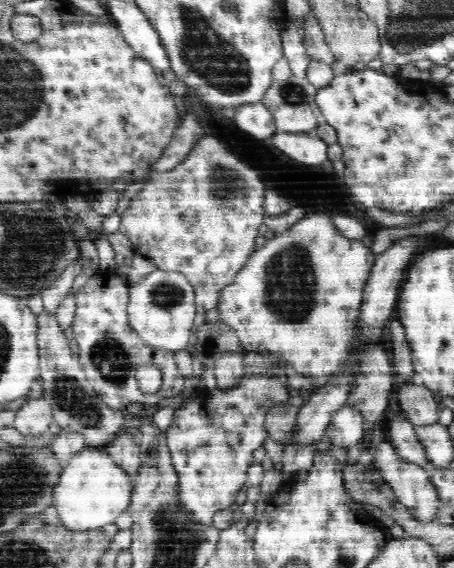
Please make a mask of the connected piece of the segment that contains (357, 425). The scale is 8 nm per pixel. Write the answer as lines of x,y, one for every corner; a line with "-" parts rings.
347,404
333,412
325,434
332,445
350,448
362,442
366,427
360,411

